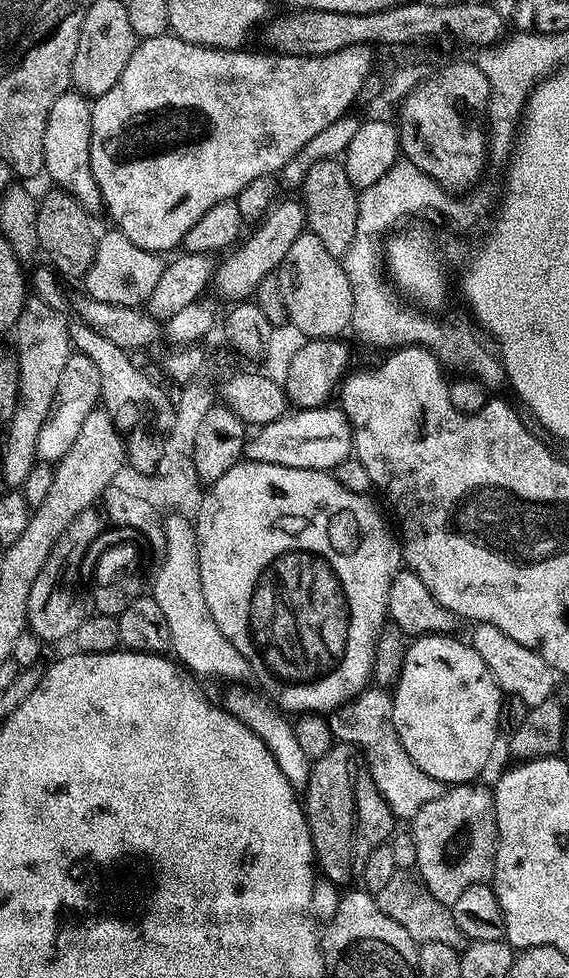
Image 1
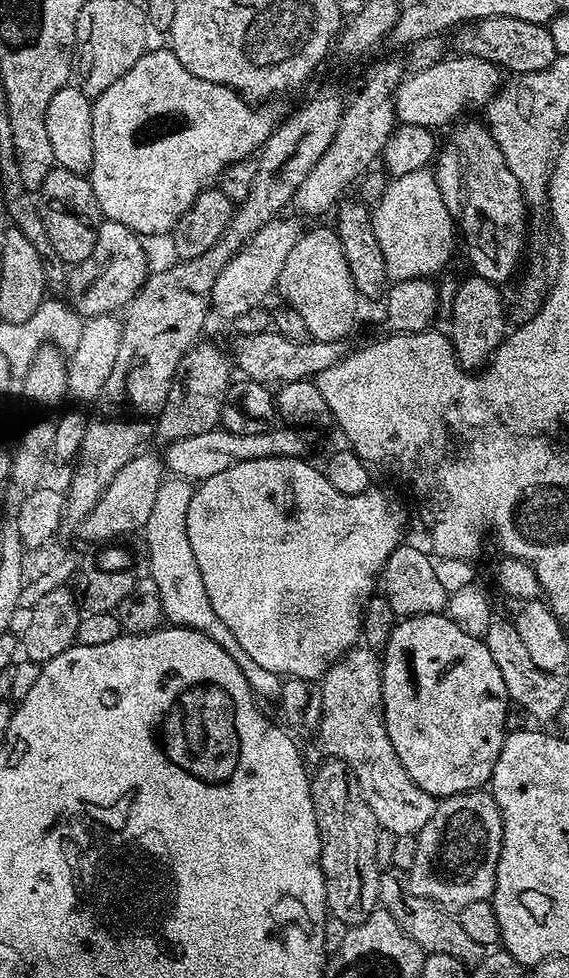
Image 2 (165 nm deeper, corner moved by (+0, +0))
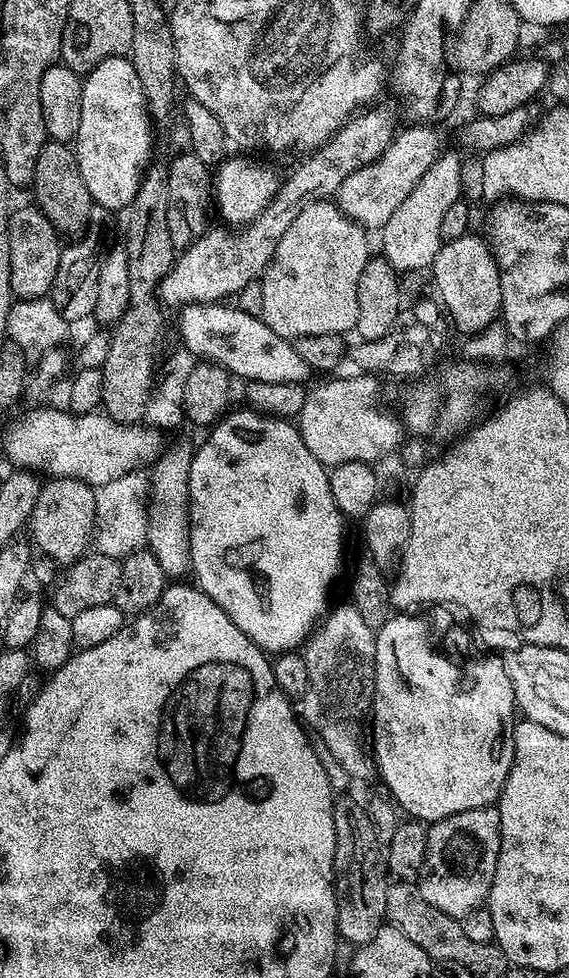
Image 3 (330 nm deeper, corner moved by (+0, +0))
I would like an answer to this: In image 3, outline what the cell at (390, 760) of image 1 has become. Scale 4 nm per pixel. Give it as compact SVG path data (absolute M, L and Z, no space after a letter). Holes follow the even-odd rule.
M344 602L344 604L340 604L335 608L336 605L323 617L322 623L315 629L314 635L305 640L302 645L302 655L306 664L306 682L308 683L302 697L302 703L304 703L302 720L309 729L311 729L310 727L313 728L311 731L315 736L326 742L327 749L342 764L343 769L351 776L351 779L358 782L358 780L368 780L371 776L374 776L374 760L366 747L366 721L369 719L372 697L376 691L376 632L370 626L366 626L366 622L362 622L362 617L358 615L358 610L354 610L351 602Z

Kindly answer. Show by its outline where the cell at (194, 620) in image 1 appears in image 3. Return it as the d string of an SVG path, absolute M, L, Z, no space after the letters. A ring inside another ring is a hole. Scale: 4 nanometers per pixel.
M180 440L161 453L151 469L151 505L147 530L147 549L154 554L169 579L181 579L191 571L192 555L189 552L189 470L193 445Z

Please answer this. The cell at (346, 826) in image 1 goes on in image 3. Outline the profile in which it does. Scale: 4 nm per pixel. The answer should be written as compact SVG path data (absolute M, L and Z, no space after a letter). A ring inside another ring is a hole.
M340 798L332 805L336 832L336 849L332 863L336 886L336 930L341 941L351 946L370 942L378 930L385 927L386 890L390 873L385 853L372 829L365 805Z

